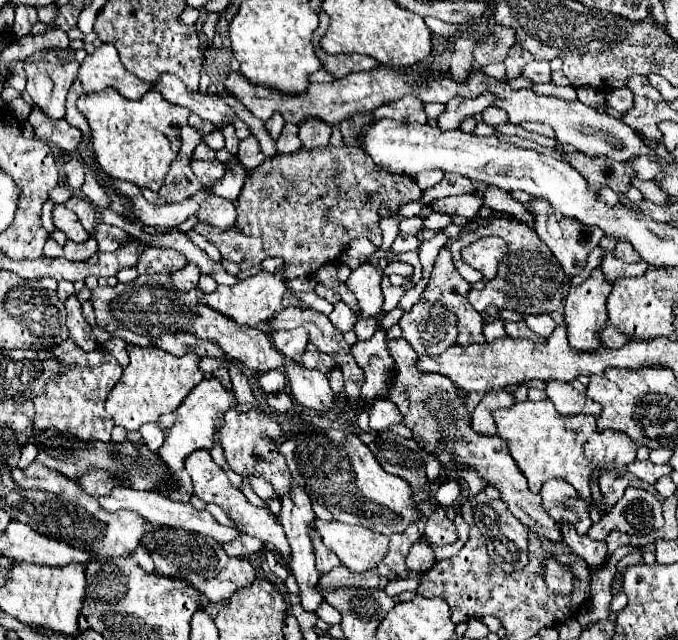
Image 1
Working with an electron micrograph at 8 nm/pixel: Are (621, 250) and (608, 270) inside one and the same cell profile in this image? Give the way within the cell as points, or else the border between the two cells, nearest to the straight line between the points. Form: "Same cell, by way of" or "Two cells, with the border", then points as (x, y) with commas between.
Two cells, with the border (613, 252), (614, 257), (617, 257), (618, 259), (625, 261), (626, 263), (634, 264), (638, 263), (638, 261), (641, 260)

